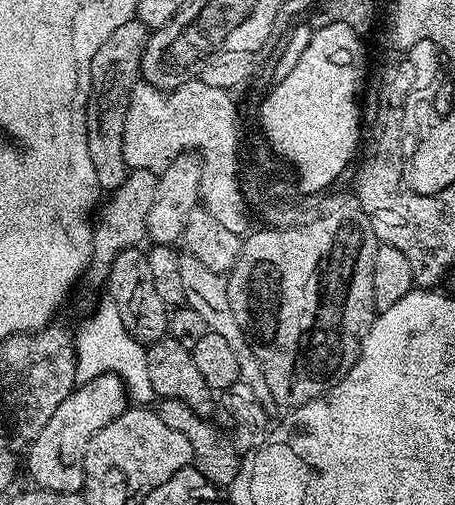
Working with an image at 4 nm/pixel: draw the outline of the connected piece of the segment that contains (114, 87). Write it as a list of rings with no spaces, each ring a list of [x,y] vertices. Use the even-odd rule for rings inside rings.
[[[137,17],[124,21],[92,57],[90,66],[90,100],[86,106],[88,129],[88,157],[96,165],[96,181],[103,192],[117,189],[128,170],[124,161],[124,121],[130,100],[130,91],[140,82],[142,54],[146,48],[148,28]]]

